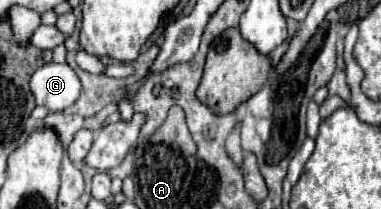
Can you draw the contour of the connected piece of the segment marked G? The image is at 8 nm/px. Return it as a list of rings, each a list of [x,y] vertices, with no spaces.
[[[50,62],[32,74],[30,90],[36,98],[36,104],[46,106],[48,112],[62,112],[78,100],[80,80],[66,62]]]

